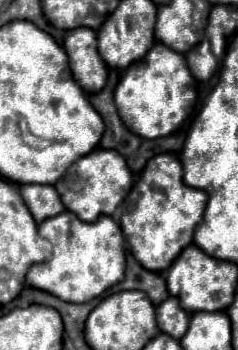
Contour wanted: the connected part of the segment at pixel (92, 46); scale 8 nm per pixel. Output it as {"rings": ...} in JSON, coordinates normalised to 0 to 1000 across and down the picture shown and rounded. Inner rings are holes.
{"rings":[[[319,80],[319,86],[294,86],[269,109],[269,143],[294,166],[294,194],[303,194],[303,211],[311,211],[311,229],[336,240],[336,251],[378,274],[378,269],[403,269],[437,251],[445,240],[454,206],[471,197],[529,197],[529,194],[462,194],[454,183],[429,177],[420,154],[412,154],[412,89],[378,86],[378,80]]]}

